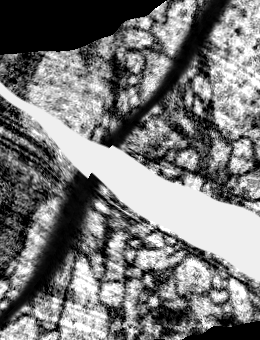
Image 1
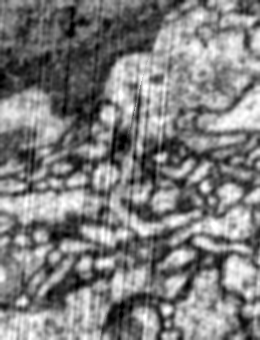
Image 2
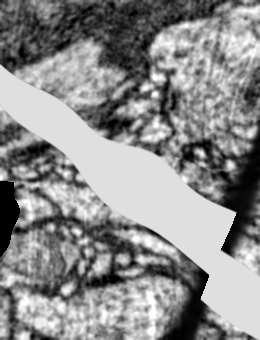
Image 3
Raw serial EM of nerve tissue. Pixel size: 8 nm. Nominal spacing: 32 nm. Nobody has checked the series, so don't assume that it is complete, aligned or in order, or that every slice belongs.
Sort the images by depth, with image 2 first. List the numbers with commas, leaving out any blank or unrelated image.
2, 3, 1

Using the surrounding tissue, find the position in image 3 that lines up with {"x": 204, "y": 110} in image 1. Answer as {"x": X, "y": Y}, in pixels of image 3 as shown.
{"x": 152, "y": 265}

